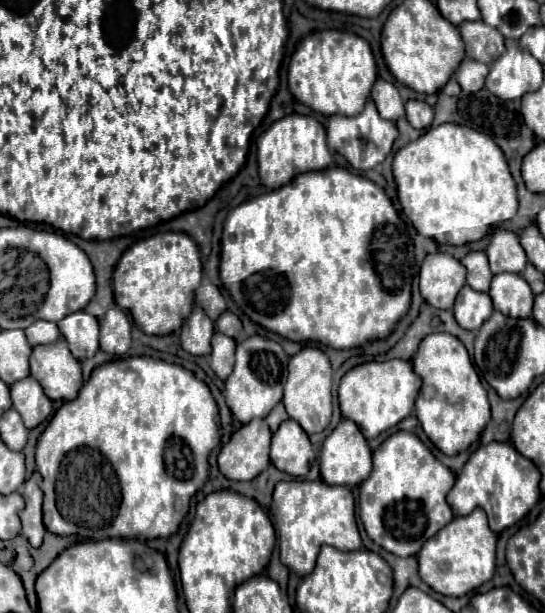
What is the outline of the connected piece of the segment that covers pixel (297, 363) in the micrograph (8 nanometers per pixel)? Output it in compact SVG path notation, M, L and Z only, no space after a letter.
M304 347L298 355L290 359L288 365L288 381L284 385L284 407L290 419L294 419L308 435L320 433L328 427L330 417L332 417L332 367L324 351L318 347Z

